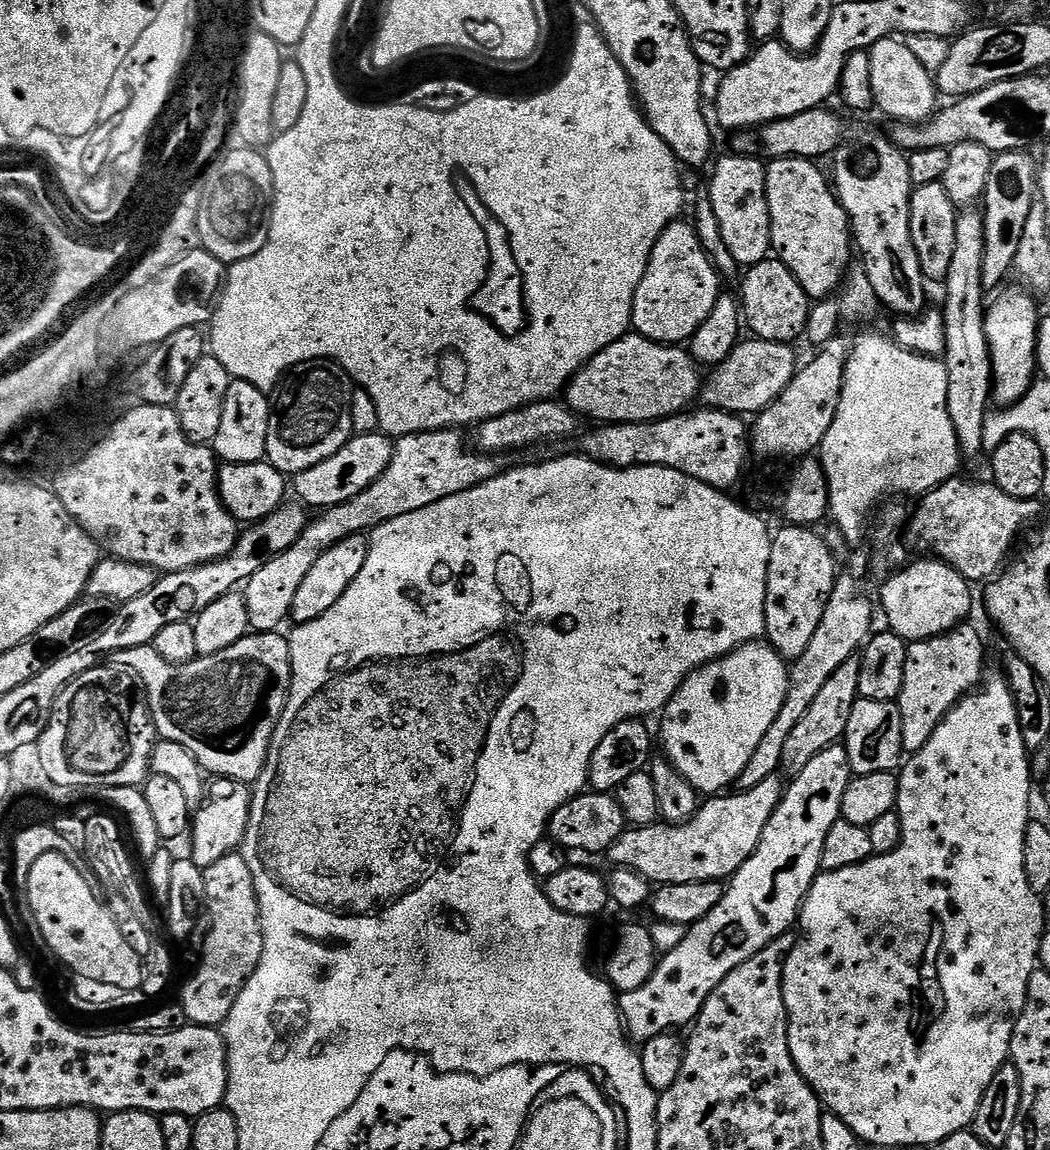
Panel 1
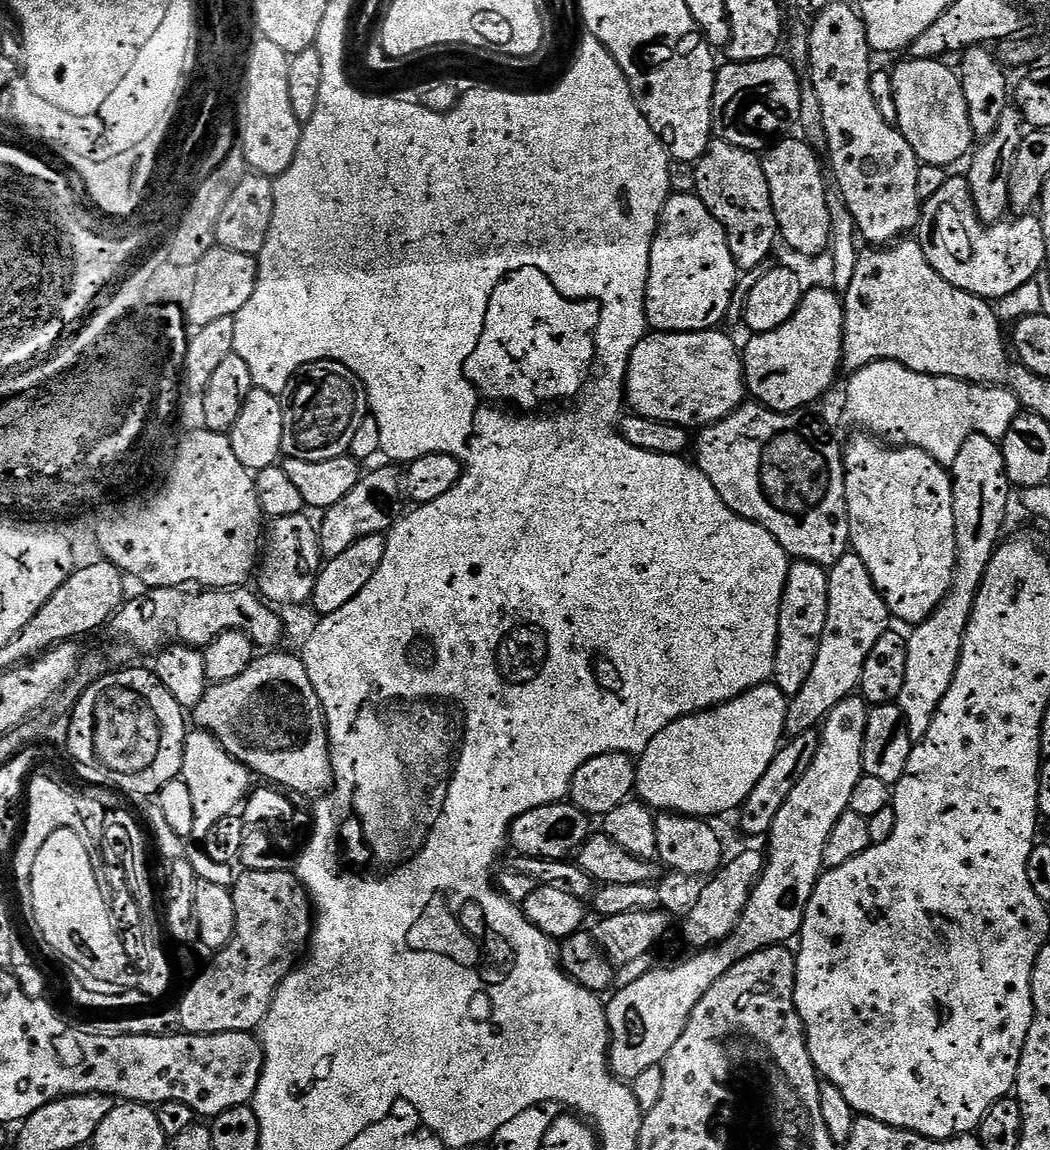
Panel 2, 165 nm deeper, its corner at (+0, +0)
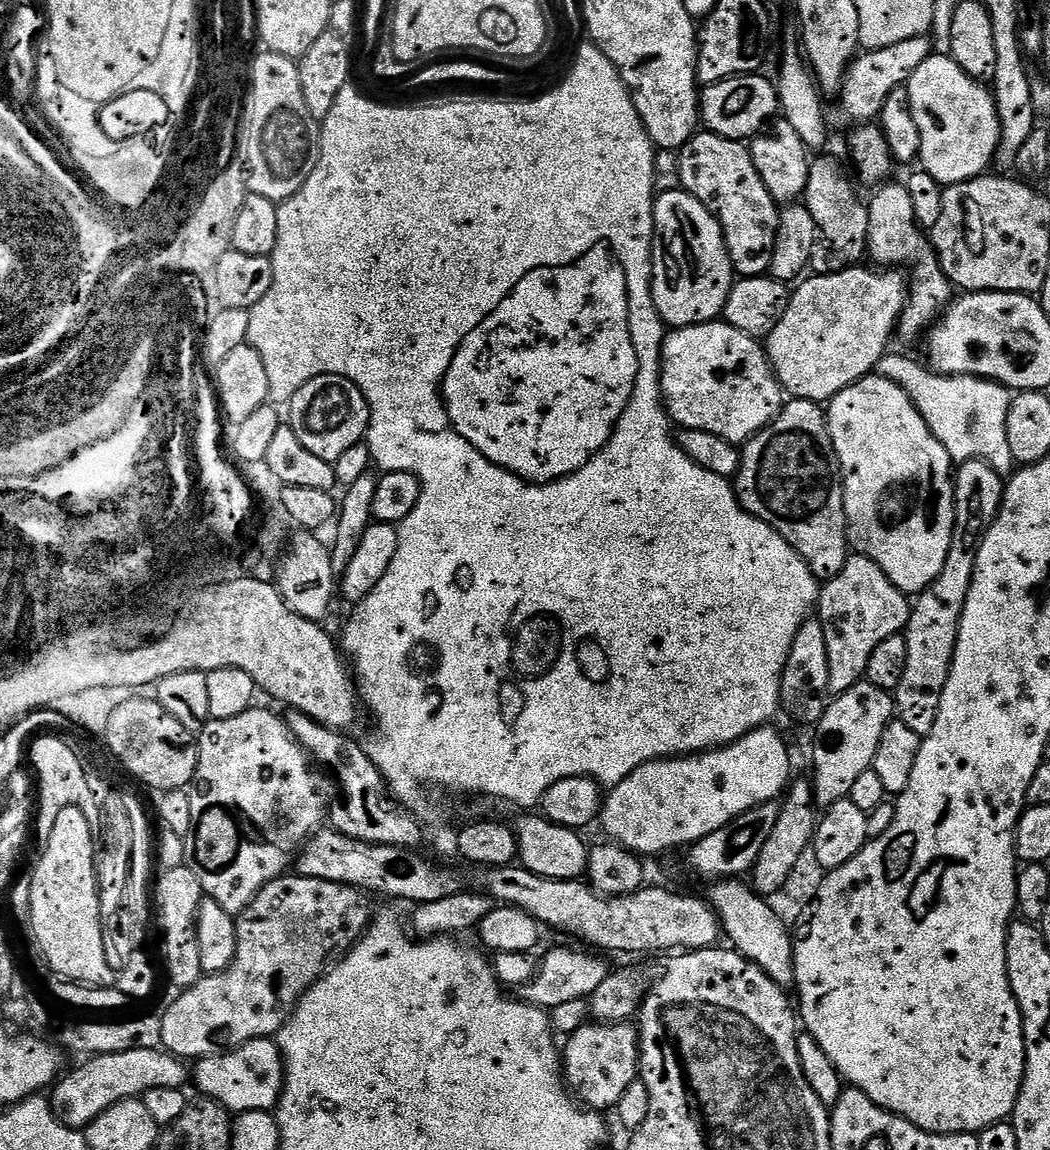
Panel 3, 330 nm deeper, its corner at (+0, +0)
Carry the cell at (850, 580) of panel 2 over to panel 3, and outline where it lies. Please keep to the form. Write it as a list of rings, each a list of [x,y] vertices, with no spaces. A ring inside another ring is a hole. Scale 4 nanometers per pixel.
[[[849,555],[841,572],[818,592],[818,619],[825,631],[826,655],[829,658],[828,692],[845,692],[865,679],[866,666],[874,649],[886,642],[886,638],[901,635],[908,626],[911,613],[909,597],[886,578],[870,557]]]

